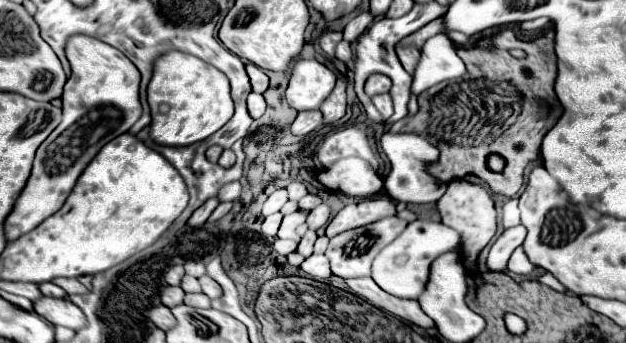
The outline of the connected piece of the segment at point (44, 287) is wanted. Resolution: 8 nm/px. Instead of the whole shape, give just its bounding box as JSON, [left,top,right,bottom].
[40,282,68,298]

